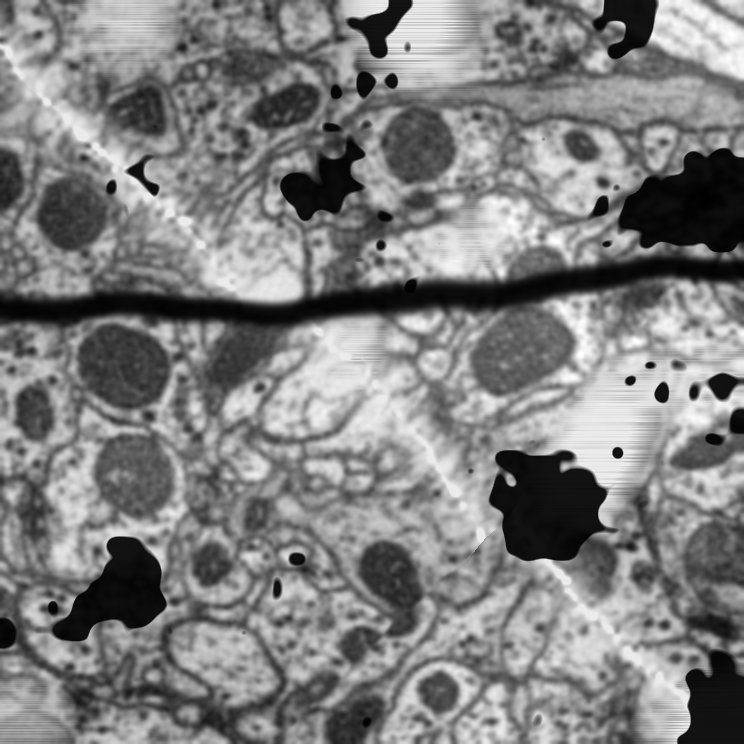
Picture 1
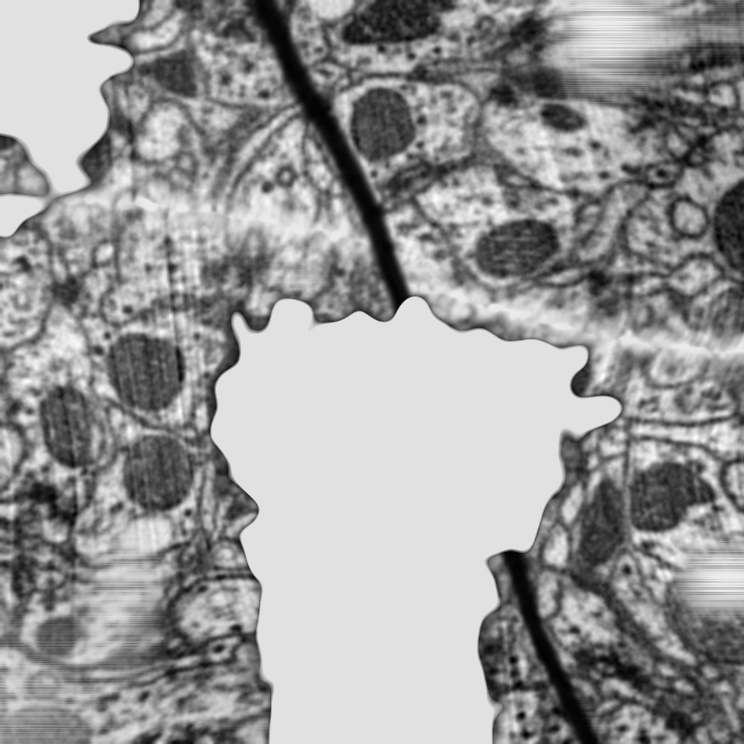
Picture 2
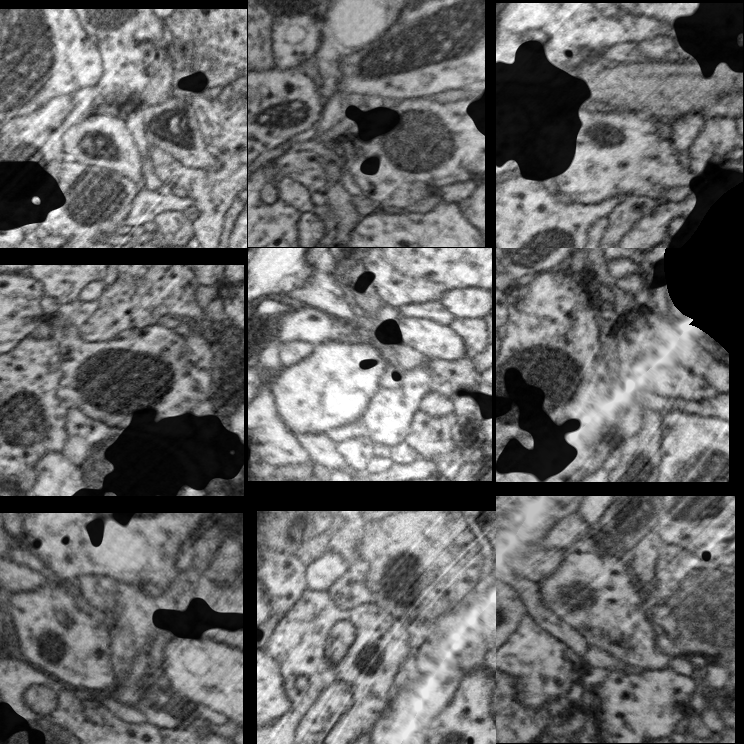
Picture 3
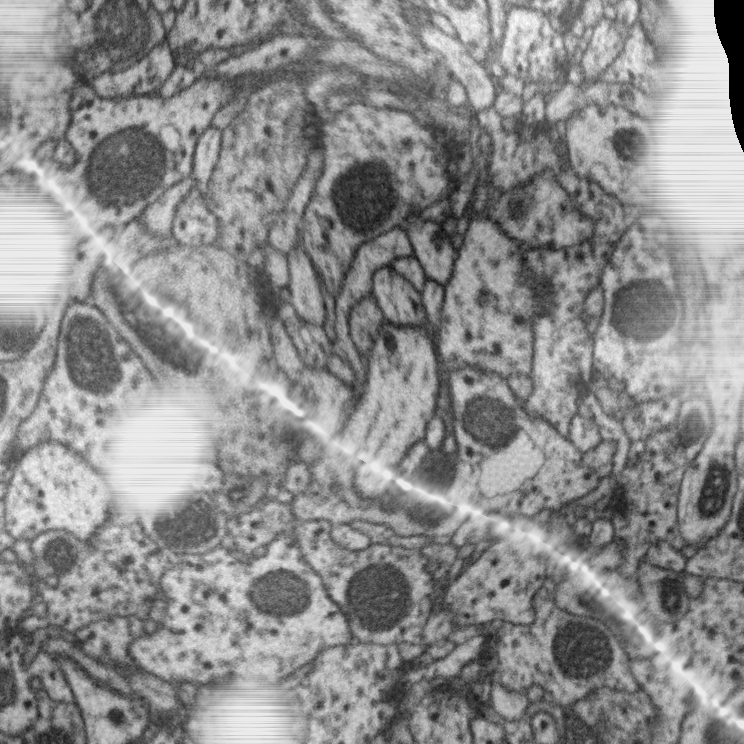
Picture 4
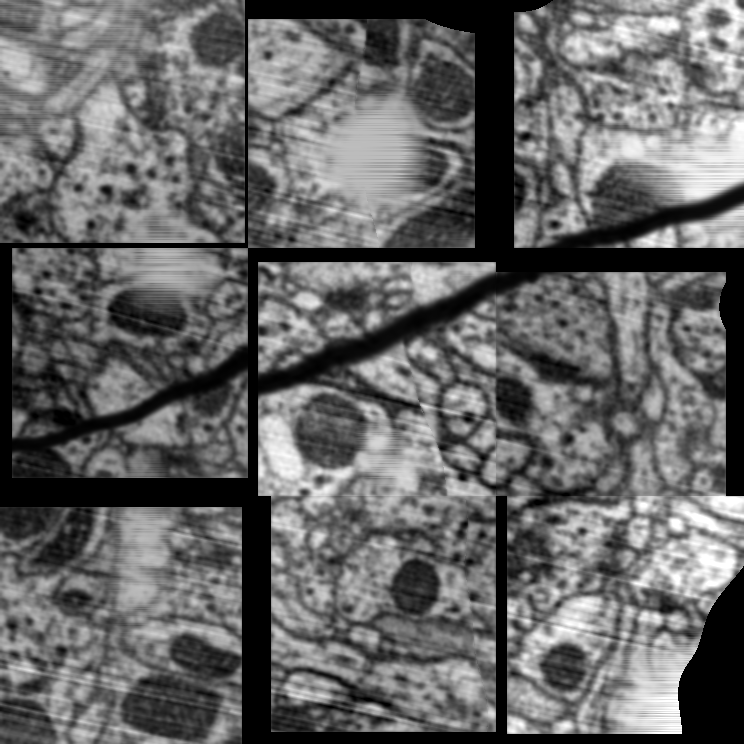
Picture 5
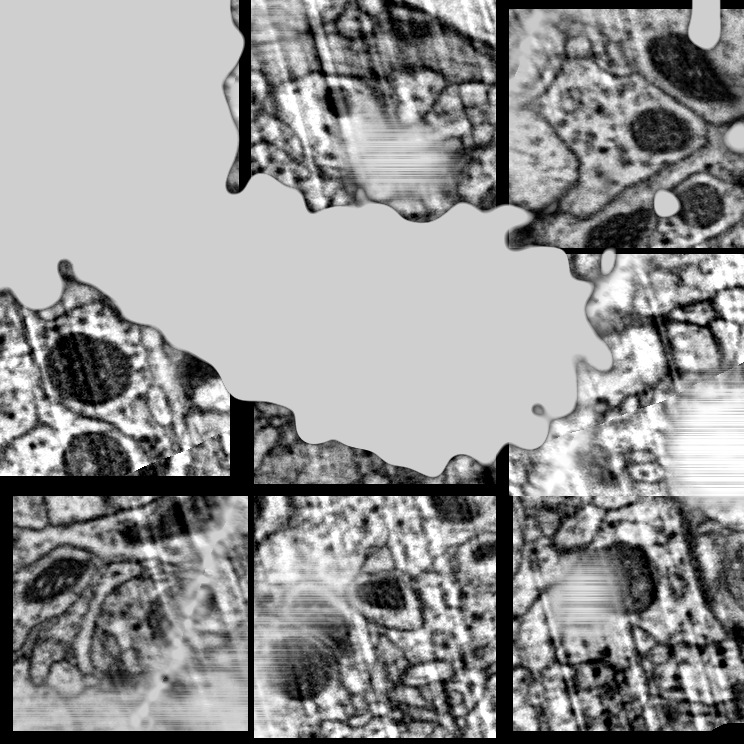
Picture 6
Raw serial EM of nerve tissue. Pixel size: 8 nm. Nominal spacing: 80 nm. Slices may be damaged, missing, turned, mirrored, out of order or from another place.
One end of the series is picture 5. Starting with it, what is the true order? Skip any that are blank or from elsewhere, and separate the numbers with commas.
5, 4, 6, 1, 3, 2

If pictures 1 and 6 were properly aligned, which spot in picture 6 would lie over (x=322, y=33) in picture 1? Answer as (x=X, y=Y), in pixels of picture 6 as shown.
(x=84, y=511)

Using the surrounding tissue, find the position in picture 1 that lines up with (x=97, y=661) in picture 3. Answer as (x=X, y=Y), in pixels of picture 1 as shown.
(x=92, y=649)

